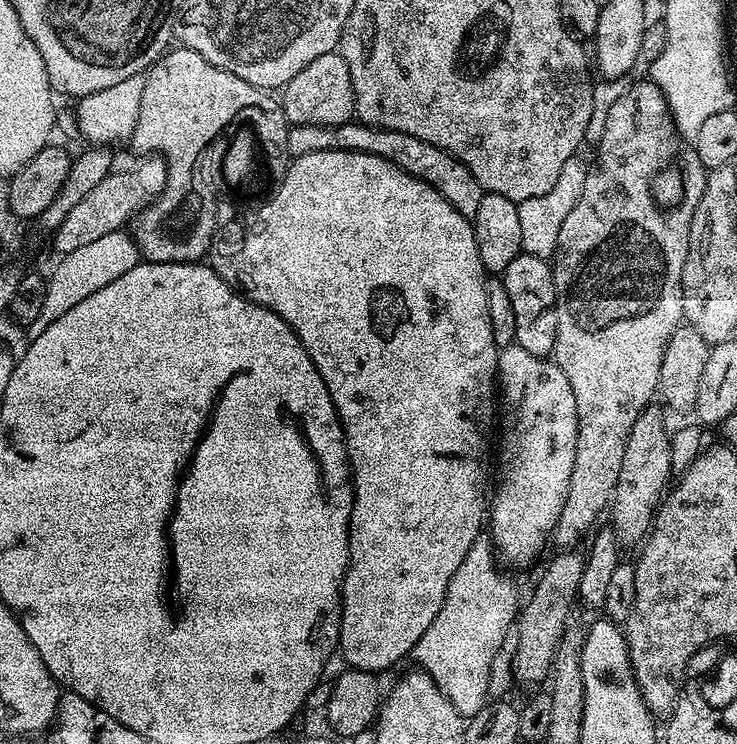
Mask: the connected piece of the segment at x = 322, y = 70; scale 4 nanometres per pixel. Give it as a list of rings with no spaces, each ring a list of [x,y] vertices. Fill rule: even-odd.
[[[339,51],[314,58],[310,66],[294,74],[282,89],[282,107],[289,125],[338,126],[349,123],[356,115],[354,82],[350,82],[350,66],[346,66]]]

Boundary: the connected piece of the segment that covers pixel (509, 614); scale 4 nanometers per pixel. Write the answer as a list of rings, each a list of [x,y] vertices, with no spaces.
[[[481,534],[466,558],[462,558],[462,566],[454,570],[438,618],[430,622],[430,630],[418,638],[416,649],[410,654],[422,671],[434,678],[438,690],[450,698],[454,710],[465,718],[478,714],[489,703],[490,662],[494,662],[502,642],[509,639],[522,607],[522,592],[520,596],[515,582],[499,567],[491,539]]]

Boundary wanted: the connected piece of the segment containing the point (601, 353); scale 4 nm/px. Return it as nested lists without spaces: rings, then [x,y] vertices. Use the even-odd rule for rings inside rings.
[[[644,78],[641,84],[629,83],[622,98],[618,98],[606,114],[602,138],[594,148],[596,161],[588,164],[582,194],[574,210],[566,214],[562,230],[558,230],[558,246],[552,264],[558,310],[554,359],[562,374],[566,374],[570,390],[574,390],[578,422],[570,490],[566,494],[566,506],[562,506],[562,514],[550,537],[551,543],[557,544],[556,548],[560,550],[579,545],[576,543],[597,527],[600,511],[611,505],[614,486],[618,486],[618,474],[622,471],[626,438],[630,438],[638,414],[642,414],[657,395],[662,354],[684,320],[682,266],[686,266],[694,206],[698,206],[702,190],[706,190],[708,172],[696,151],[688,150],[682,169],[684,195],[679,205],[667,210],[658,206],[652,196],[652,183],[661,171],[660,159],[671,146],[672,136],[674,125],[660,87],[648,78]]]

